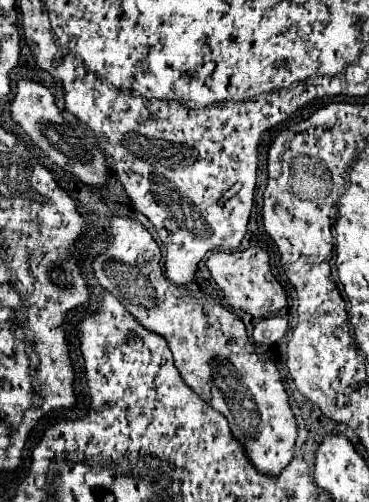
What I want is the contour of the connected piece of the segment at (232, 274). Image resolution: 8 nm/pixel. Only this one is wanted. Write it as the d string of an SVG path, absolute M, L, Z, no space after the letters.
M259 246L237 252L213 252L207 260L207 268L211 270L213 280L221 288L223 298L233 312L247 312L253 318L263 320L281 312L287 306L287 296L269 268L269 256Z

